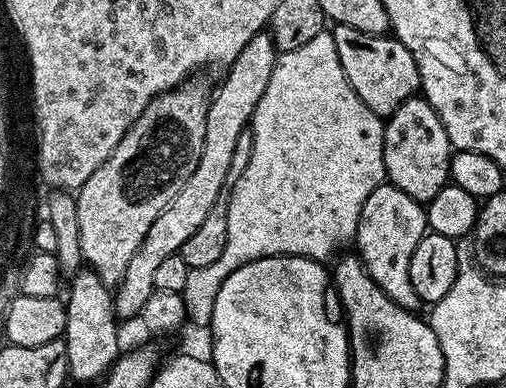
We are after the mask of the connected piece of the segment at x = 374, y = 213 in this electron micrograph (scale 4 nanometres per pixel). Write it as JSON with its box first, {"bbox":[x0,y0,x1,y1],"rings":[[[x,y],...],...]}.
{"bbox":[353,181,428,311],"rings":[[[386,181],[373,189],[373,193],[369,193],[369,201],[365,201],[361,209],[353,240],[354,246],[359,246],[357,254],[367,266],[373,281],[377,281],[380,289],[406,311],[415,311],[420,306],[417,293],[413,293],[413,281],[409,281],[409,257],[413,257],[417,241],[421,241],[421,237],[428,231],[424,204],[401,193],[401,189]]]}

